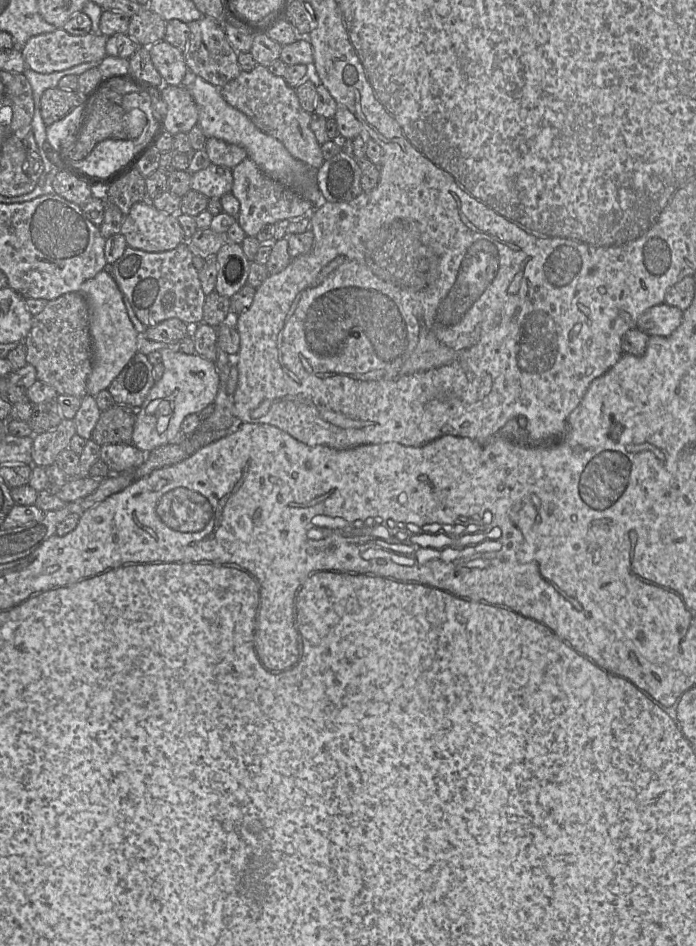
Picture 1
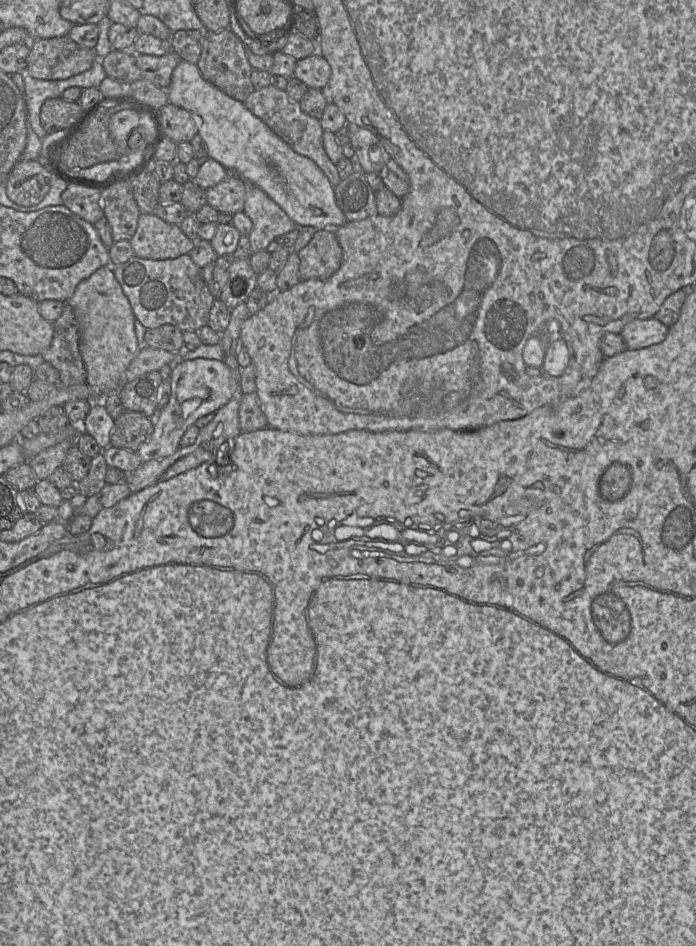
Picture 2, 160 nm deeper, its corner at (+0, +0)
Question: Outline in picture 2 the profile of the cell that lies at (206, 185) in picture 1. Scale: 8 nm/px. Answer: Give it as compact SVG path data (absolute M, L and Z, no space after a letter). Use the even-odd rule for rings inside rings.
M236 174L228 176L206 190L207 203L217 211L234 215L244 211L245 180Z

